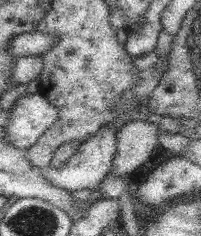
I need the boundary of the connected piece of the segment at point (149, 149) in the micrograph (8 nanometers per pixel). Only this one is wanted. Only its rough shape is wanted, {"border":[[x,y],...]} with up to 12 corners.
{"border":[[128,121],[112,171],[131,176],[159,148],[158,124]]}

